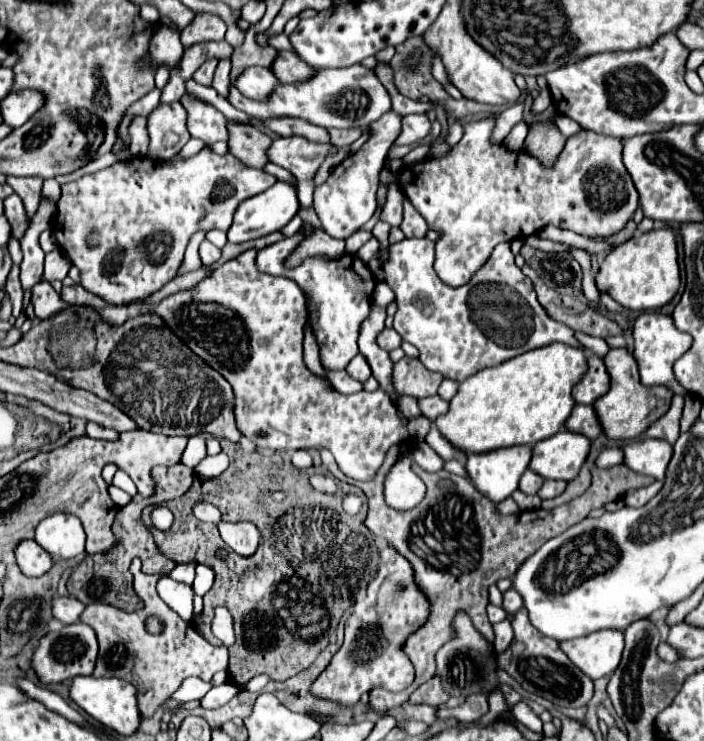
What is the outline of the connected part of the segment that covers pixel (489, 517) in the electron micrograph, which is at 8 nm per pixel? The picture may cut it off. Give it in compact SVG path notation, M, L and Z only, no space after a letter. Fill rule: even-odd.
M410 442L394 444L394 448L390 448L390 452L382 464L382 470L378 472L378 476L372 482L358 482L358 480L350 480L348 476L344 476L344 472L336 466L334 456L326 448L320 450L322 464L338 480L354 484L366 494L368 506L370 506L366 526L376 536L382 536L402 556L406 556L410 560L410 564L414 566L414 572L416 572L418 586L432 602L432 614L430 614L428 622L416 634L412 634L404 646L404 652L410 656L410 660L416 668L416 680L410 688L406 688L398 694L388 694L388 690L372 690L370 706L380 712L388 712L394 706L400 706L402 702L406 702L410 698L410 694L420 684L424 684L426 680L430 680L436 674L434 656L436 656L438 648L442 648L442 644L446 644L446 640L454 638L454 616L458 612L466 612L470 616L474 628L478 628L478 632L482 632L482 636L486 636L486 640L490 640L490 644L492 644L494 630L486 616L488 588L502 578L510 578L522 566L522 562L526 558L530 558L546 540L562 534L566 528L584 520L590 510L602 508L606 502L614 502L614 500L622 498L630 488L642 488L642 486L648 486L654 482L654 478L636 474L630 468L626 468L624 464L614 466L610 470L592 468L592 486L582 496L574 498L572 502L562 504L552 510L528 510L528 512L520 512L520 514L500 514L496 504L492 500L486 500L486 496L482 496L474 488L474 484L470 484L468 478L454 476L446 470L442 470L438 474L428 474L426 470L422 470L420 476L422 476L422 482L426 484L426 496L416 508L404 512L404 510L390 508L386 504L384 480L392 468L392 464L396 464L398 458L408 452L410 452ZM440 480L454 482L454 488L444 490L440 486Z

